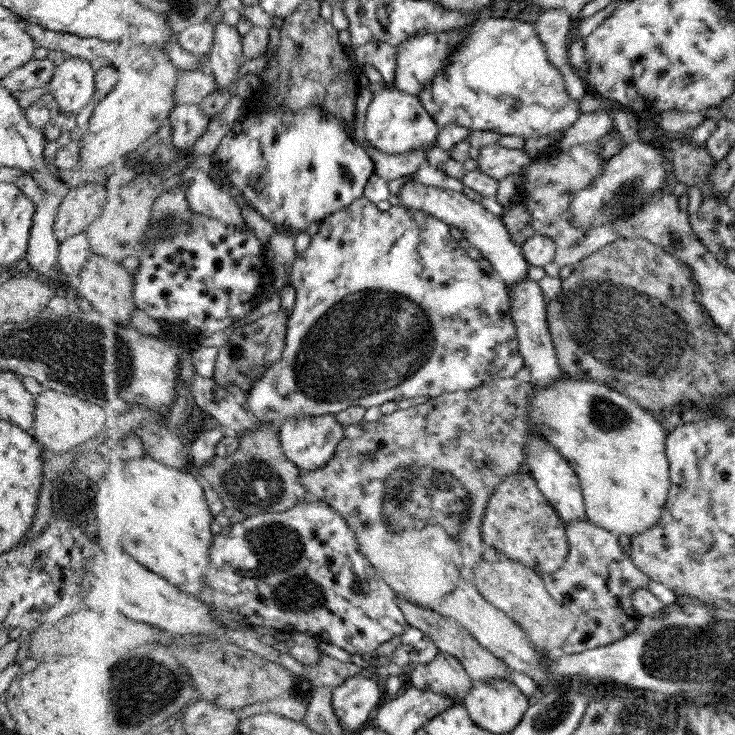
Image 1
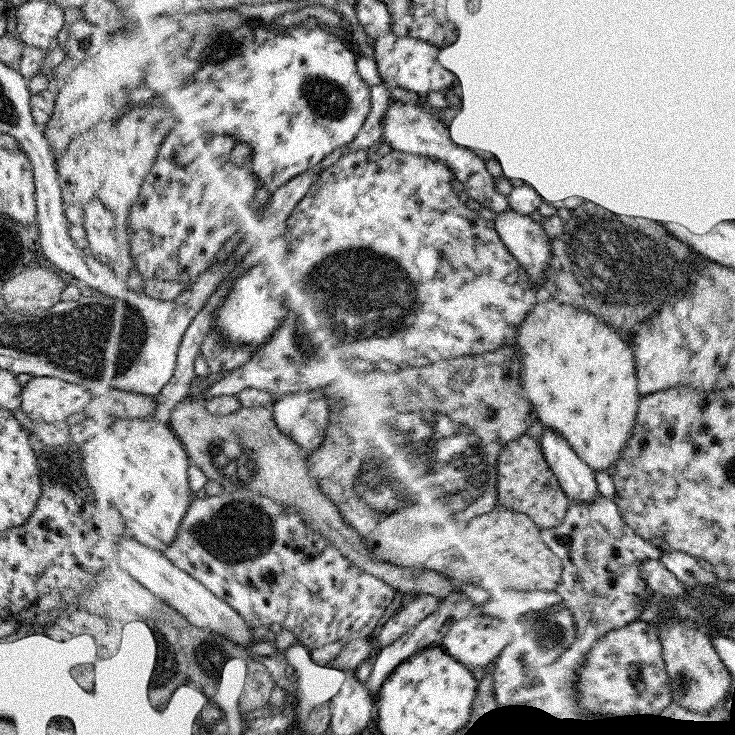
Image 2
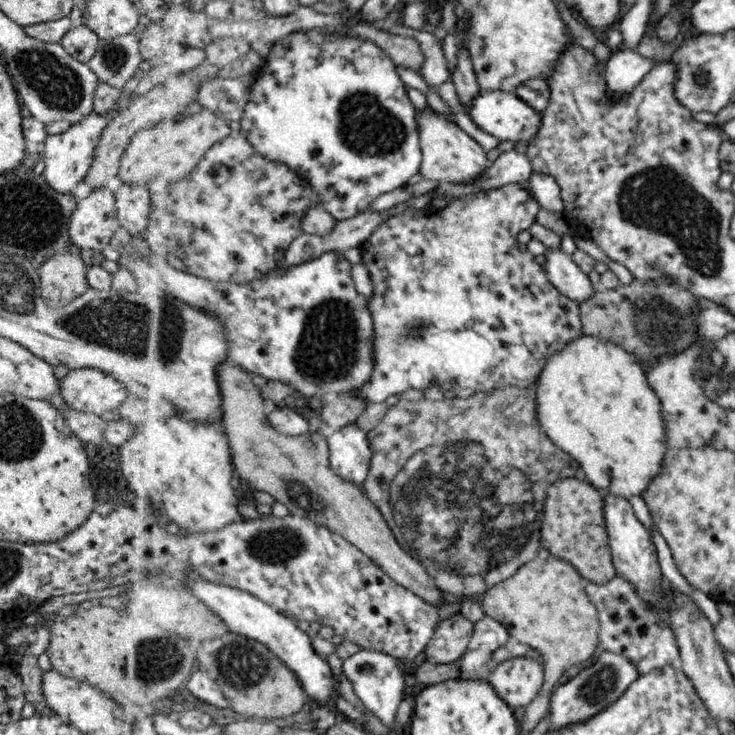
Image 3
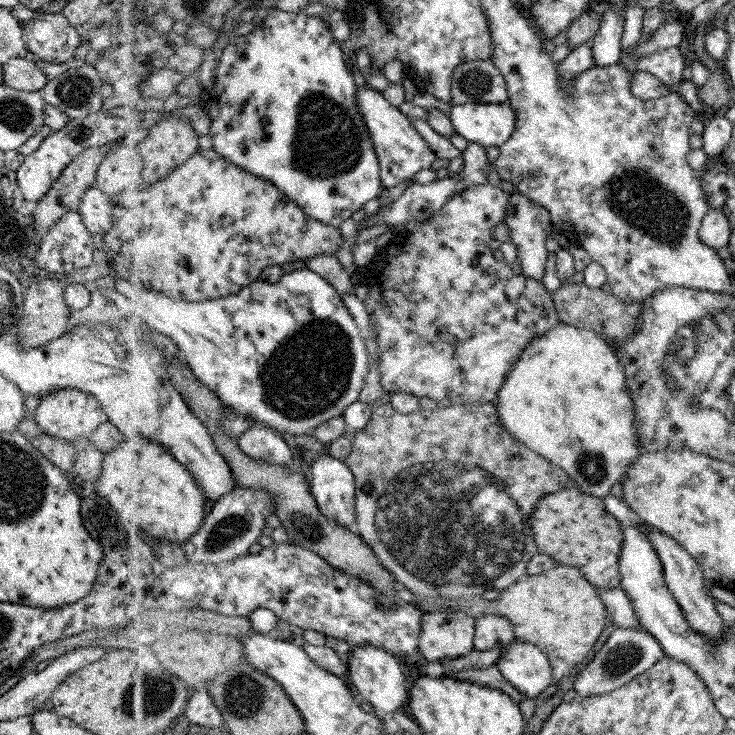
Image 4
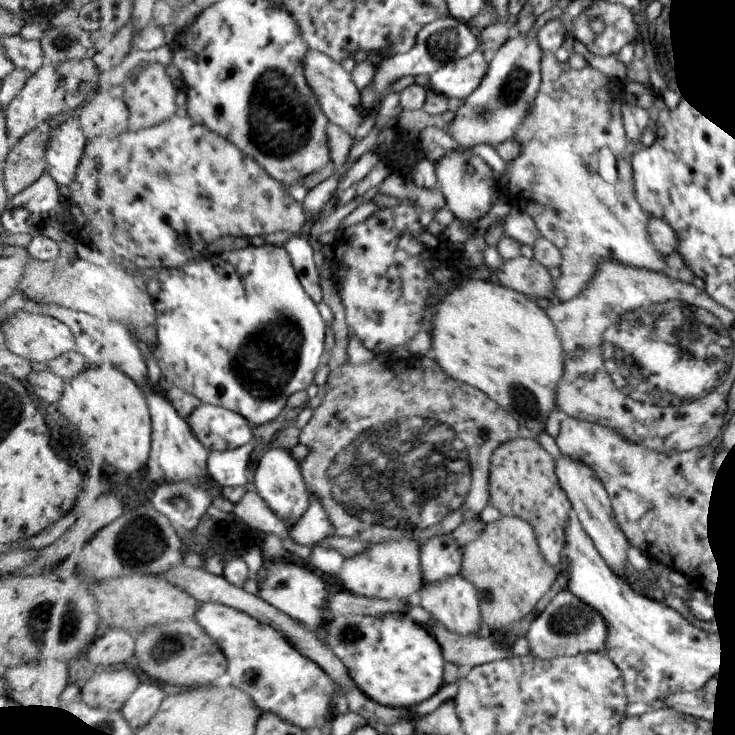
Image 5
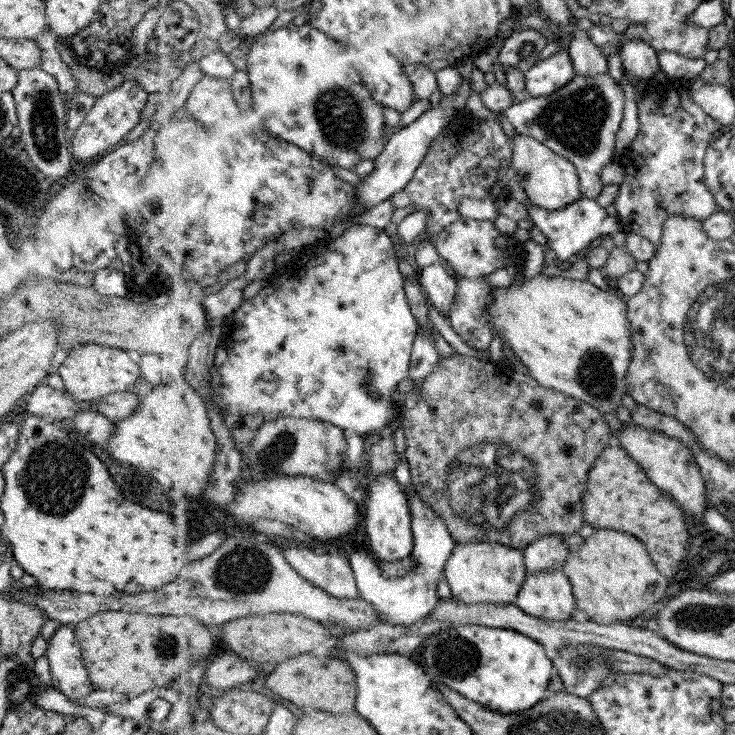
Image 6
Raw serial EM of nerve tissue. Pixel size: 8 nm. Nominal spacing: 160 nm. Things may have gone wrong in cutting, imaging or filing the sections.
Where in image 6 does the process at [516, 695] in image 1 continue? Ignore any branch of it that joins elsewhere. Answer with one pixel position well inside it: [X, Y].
[550, 595]

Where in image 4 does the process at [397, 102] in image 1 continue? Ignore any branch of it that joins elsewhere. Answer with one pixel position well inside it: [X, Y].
[488, 124]

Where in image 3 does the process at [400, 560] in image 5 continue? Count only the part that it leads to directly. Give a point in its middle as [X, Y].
[451, 642]

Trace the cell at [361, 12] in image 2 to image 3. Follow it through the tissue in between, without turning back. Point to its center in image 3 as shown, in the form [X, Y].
[435, 71]

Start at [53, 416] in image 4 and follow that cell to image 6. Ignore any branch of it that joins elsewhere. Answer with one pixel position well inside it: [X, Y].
[89, 372]

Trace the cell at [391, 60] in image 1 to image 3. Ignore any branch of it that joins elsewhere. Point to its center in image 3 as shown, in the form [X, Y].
[515, 33]

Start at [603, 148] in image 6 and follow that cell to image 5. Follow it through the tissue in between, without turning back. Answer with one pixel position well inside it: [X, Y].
[514, 81]

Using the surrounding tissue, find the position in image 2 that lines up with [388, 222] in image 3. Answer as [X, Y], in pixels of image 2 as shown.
[327, 186]

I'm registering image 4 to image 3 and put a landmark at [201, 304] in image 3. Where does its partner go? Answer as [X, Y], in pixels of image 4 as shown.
[177, 327]

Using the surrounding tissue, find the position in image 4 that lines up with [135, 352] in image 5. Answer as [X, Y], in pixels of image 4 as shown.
[163, 398]

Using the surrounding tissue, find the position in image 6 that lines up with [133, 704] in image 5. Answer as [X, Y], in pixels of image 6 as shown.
[271, 733]

